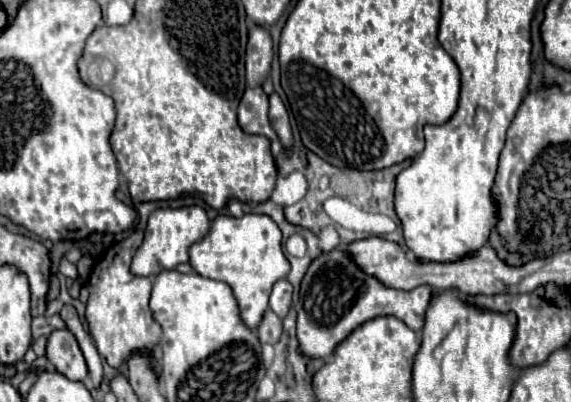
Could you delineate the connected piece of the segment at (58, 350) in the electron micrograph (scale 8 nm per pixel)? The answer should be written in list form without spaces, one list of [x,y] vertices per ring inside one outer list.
[[[55,329],[47,339],[47,359],[59,373],[73,381],[81,381],[87,375],[87,365],[75,335],[69,329]]]

